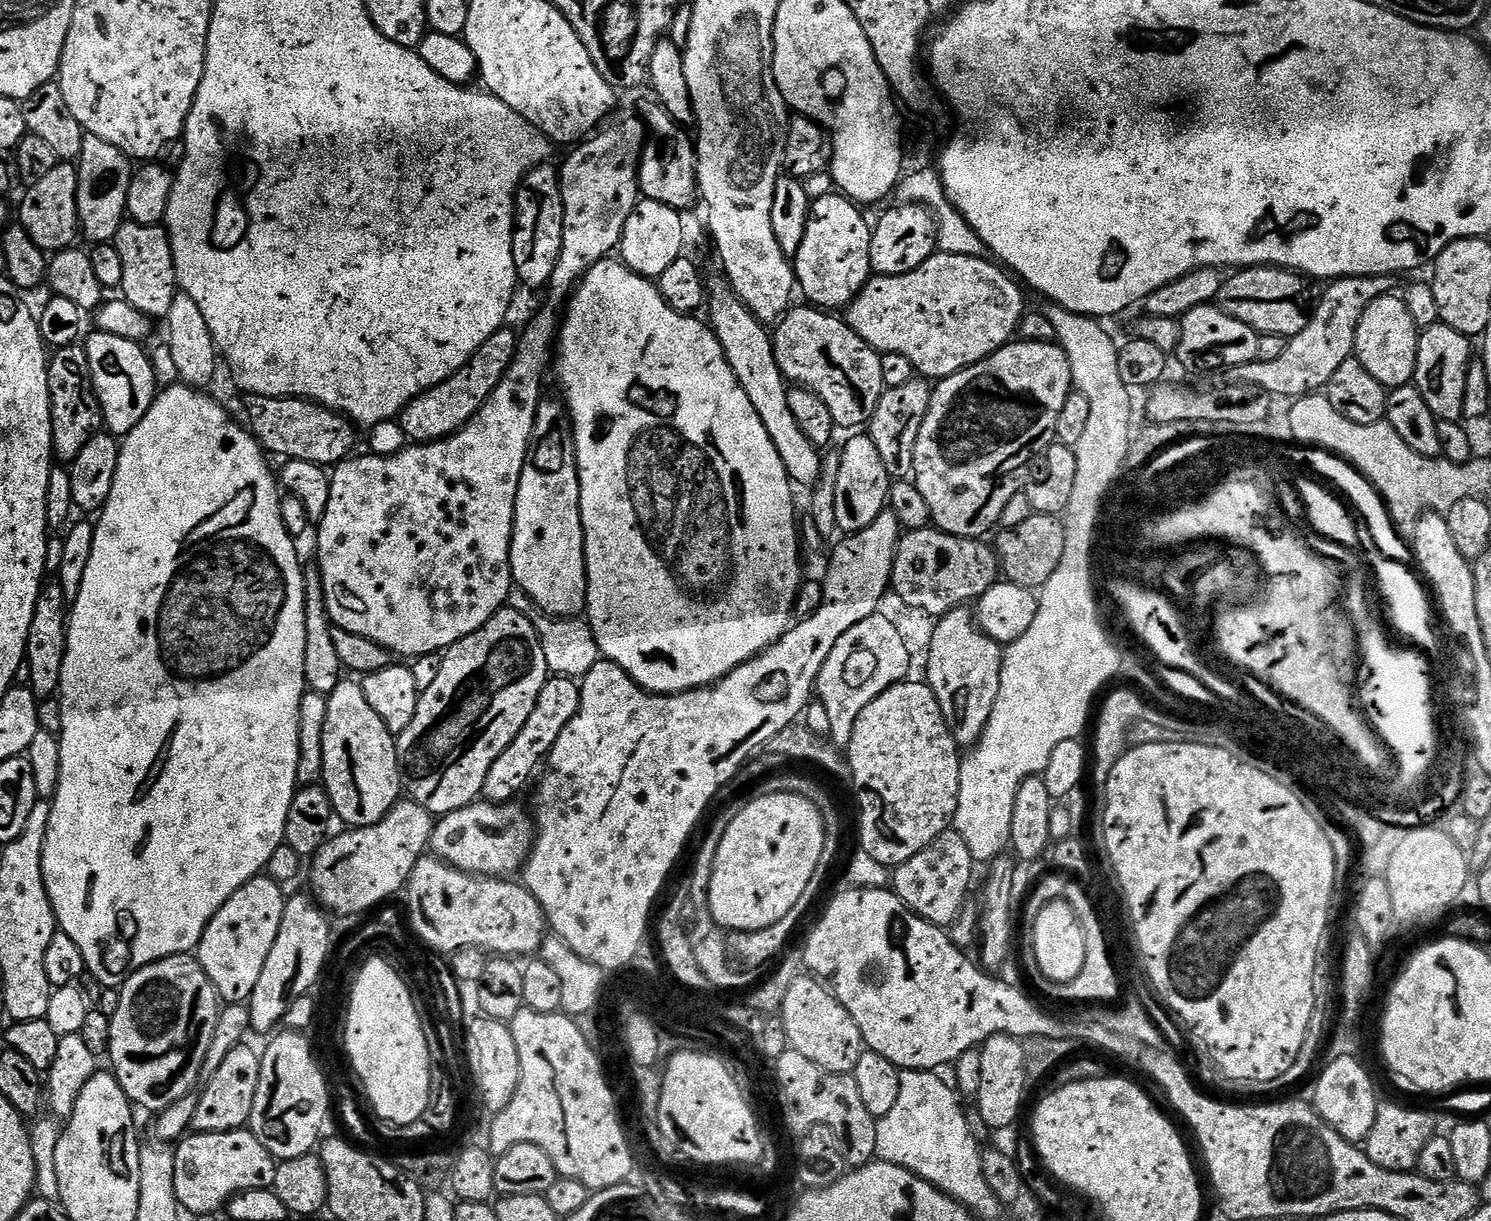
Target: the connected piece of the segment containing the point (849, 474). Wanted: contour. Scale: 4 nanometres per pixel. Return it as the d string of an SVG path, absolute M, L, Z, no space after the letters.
M852 434L845 442L844 448L839 449L840 465L838 466L838 478L836 479L836 493L834 494L834 514L838 514L838 529L841 533L851 534L866 530L878 514L885 511L890 500L890 478L886 474L886 466L882 466L882 457L878 455L878 450L874 442L866 434Z

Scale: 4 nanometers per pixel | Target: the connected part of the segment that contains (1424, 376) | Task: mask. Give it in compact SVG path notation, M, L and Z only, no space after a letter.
M1444 323L1435 324L1420 332L1414 386L1437 420L1459 421L1463 417L1462 394L1466 394L1466 374L1474 359L1472 344L1469 337Z

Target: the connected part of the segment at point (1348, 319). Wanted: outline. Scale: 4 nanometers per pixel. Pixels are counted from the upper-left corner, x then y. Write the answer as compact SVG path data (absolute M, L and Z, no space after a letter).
M1344 276L1341 280L1331 281L1321 294L1316 309L1311 309L1306 330L1288 340L1286 350L1282 350L1282 358L1274 362L1262 362L1257 358L1251 364L1231 369L1231 379L1237 384L1261 388L1273 398L1299 398L1327 389L1338 366L1353 359L1356 327L1362 314L1366 314L1366 306L1370 306L1374 298L1389 295L1393 291L1392 283L1394 280L1390 276Z

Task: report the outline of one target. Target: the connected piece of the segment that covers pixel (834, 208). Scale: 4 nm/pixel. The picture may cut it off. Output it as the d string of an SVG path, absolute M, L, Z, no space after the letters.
M829 194L811 201L806 222L806 235L802 238L802 246L798 246L798 254L794 258L794 271L799 295L804 295L809 305L821 310L844 310L852 303L864 285L872 279L872 263L870 262L870 242L873 225L860 212L853 201L843 194Z

